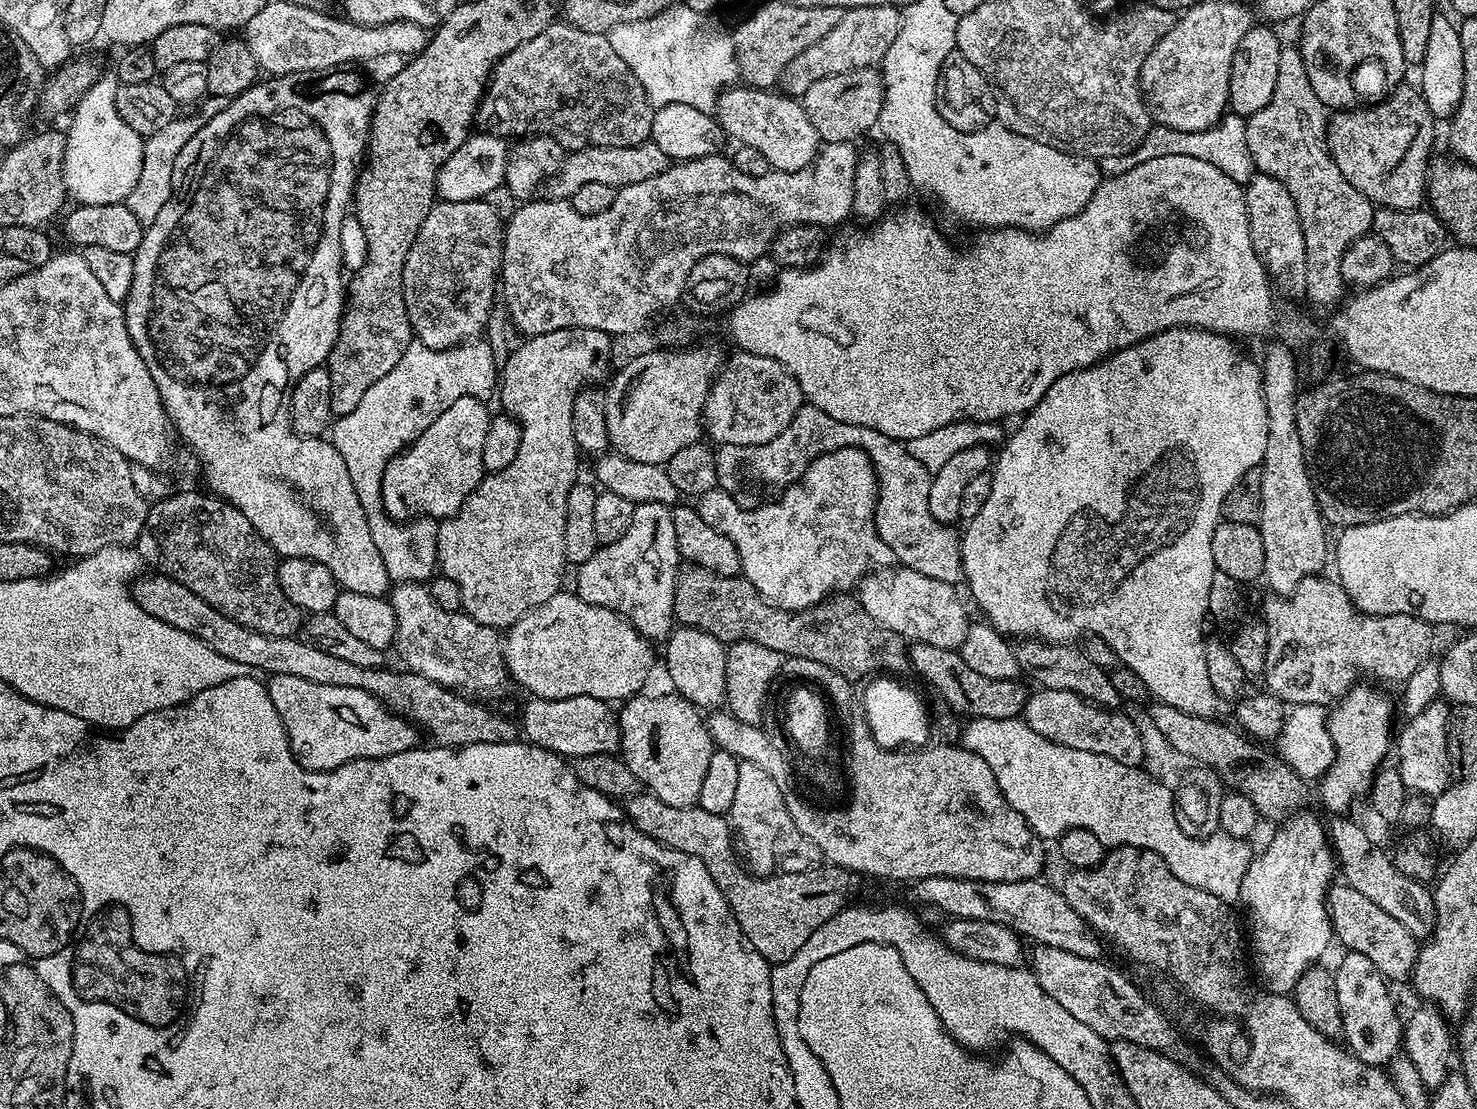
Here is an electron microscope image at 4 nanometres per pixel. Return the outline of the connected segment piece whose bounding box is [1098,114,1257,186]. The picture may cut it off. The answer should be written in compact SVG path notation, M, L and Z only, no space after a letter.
M1226 114L1214 126L1206 130L1170 130L1170 126L1156 124L1148 129L1146 138L1130 154L1121 156L1103 156L1099 160L1101 173L1105 177L1126 174L1126 170L1134 170L1142 162L1150 162L1150 158L1166 158L1170 154L1183 154L1185 158L1202 158L1202 162L1210 162L1210 166L1218 166L1222 174L1234 178L1244 186L1257 173L1254 158L1250 158L1250 146L1246 146L1247 119L1235 114Z

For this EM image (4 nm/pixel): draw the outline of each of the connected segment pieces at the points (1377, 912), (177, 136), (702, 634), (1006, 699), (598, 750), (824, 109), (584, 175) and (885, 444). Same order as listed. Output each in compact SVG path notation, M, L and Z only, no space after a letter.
M1343 882L1328 889L1328 916L1331 918L1335 939L1344 944L1347 951L1365 954L1385 979L1395 983L1409 981L1417 962L1420 946L1402 922L1395 921L1386 910L1381 910L1370 898L1365 898Z
M208 96L195 109L196 116L188 116L171 120L166 126L162 126L162 130L158 130L154 134L150 134L144 141L144 153L142 154L142 174L138 174L138 182L134 186L134 190L130 190L126 201L128 209L134 214L134 218L138 218L138 222L145 226L151 226L156 219L164 212L164 207L172 200L172 183L176 180L178 169L176 163L182 154L182 150L186 146L186 142L190 142L190 138L194 138L194 134L198 134L198 130L202 130L202 126L206 120L214 118L214 114L218 114L226 107L225 97Z
M680 626L667 637L664 646L662 664L664 660L665 666L668 667L668 676L676 687L673 689L701 710L719 709L725 703L726 694L728 653L725 644L718 638L706 634L706 630Z
M913 643L908 648L908 659L911 671L916 671L942 699L947 707L961 718L994 718L995 720L1015 720L1023 713L1024 703L1030 695L1030 688L1027 683L1020 684L1019 679L1003 680L1002 678L985 678L982 674L977 674L971 666L966 666L966 662L961 658L959 651L942 646L930 646L929 644Z
M572 695L562 699L531 697L529 701L520 721L523 735L525 732L529 743L569 759L586 757L587 754L615 755L619 751L619 717L607 701L590 698L589 695Z
M875 67L854 70L846 74L834 74L834 78L822 78L810 86L802 97L804 113L820 135L824 144L856 142L880 123L884 106L884 77Z
M651 142L638 146L583 148L571 153L565 159L560 171L547 185L546 192L553 200L571 201L576 191L581 186L589 185L590 182L598 182L601 186L610 186L619 190L626 186L634 186L636 182L646 182L646 178L654 178L656 174L662 174L669 166L669 158Z
M805 402L778 438L758 446L719 445L715 449L718 486L741 501L752 502L755 496L763 494L764 488L783 490L795 484L812 460L833 448L861 448L868 455L874 484L876 480L874 532L900 559L897 561L903 567L913 568L918 574L926 574L938 582L959 585L962 580L961 533L955 532L957 529L953 525L938 522L934 514L930 514L928 495L932 473L922 466L922 462L918 462L918 458L914 458L914 454L908 452L901 441L878 430L838 422L838 418L830 418L830 414L818 410L818 406Z

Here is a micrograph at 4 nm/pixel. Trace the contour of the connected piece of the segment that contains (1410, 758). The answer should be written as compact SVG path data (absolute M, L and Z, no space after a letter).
M1434 699L1420 714L1407 721L1408 725L1401 730L1397 740L1395 737L1394 756L1396 752L1397 760L1395 763L1400 769L1402 782L1407 786L1409 793L1434 798L1445 792L1453 779L1454 769L1450 762L1450 754L1446 750L1449 715L1449 705L1443 699Z

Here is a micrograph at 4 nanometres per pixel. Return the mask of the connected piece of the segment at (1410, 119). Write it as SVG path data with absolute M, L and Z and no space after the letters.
M1401 86L1378 104L1333 111L1326 129L1328 152L1342 170L1342 178L1374 206L1399 212L1418 208L1426 200L1435 123L1419 87Z

